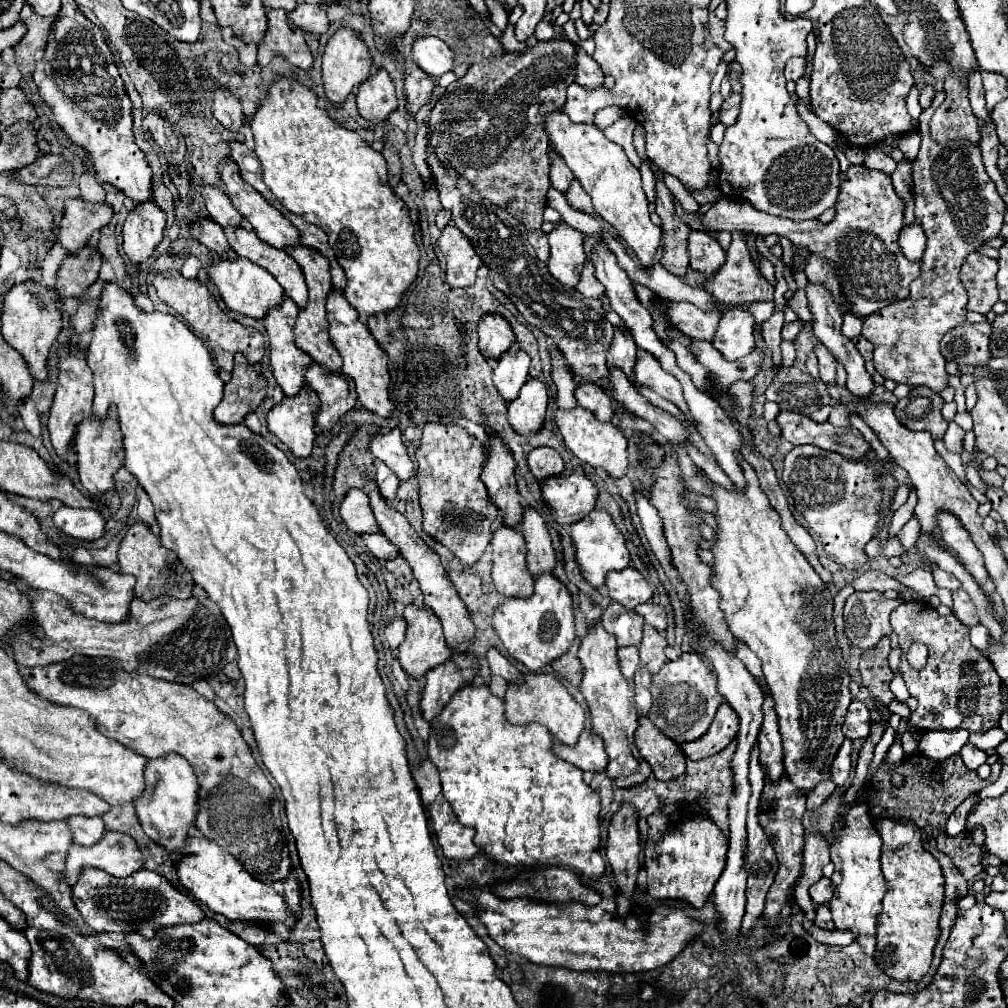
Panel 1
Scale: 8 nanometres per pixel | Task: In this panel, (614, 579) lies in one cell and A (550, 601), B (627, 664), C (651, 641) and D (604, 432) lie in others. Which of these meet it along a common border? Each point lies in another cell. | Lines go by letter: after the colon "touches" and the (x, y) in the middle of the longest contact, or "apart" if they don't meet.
A: apart
B: apart
C: apart
D: apart

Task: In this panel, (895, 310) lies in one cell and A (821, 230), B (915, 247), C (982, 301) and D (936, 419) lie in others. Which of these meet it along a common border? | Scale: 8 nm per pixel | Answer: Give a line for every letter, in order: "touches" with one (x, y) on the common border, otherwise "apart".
A: touches (897, 300)
B: touches (925, 236)
C: touches (961, 281)
D: touches (927, 387)

